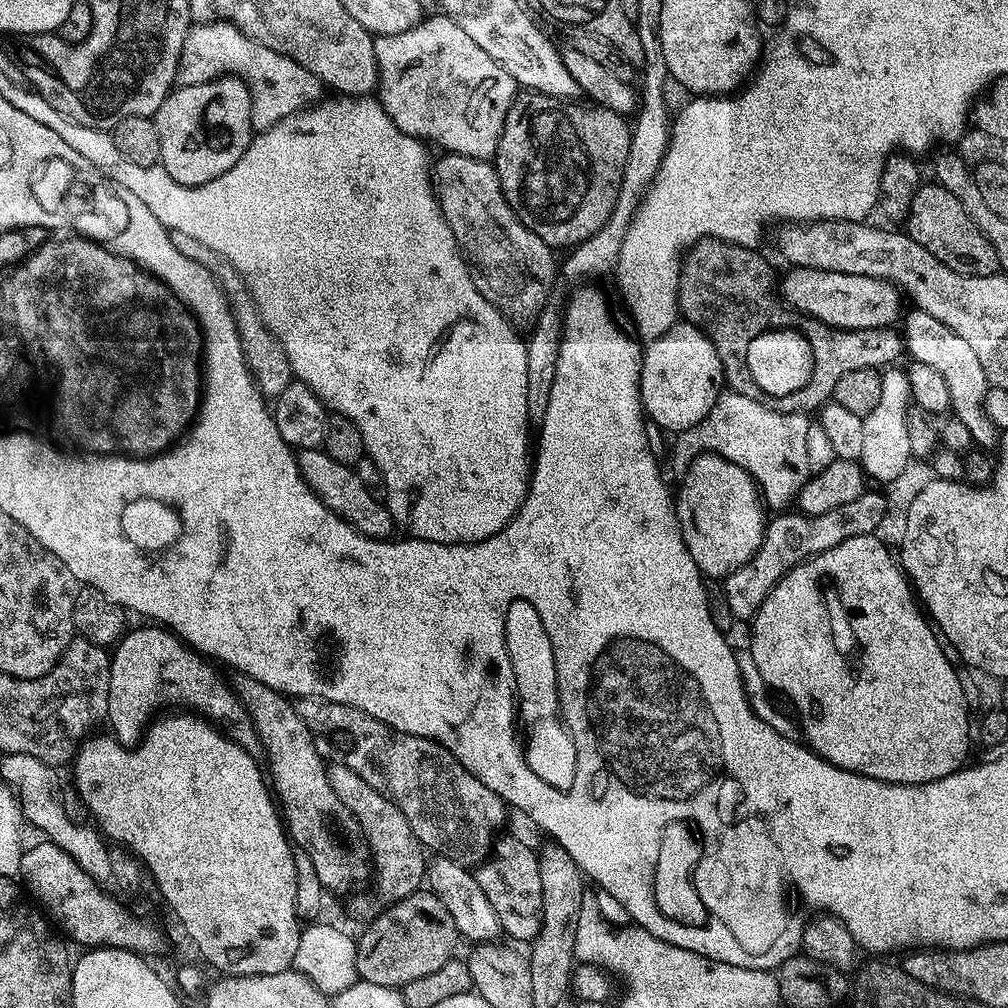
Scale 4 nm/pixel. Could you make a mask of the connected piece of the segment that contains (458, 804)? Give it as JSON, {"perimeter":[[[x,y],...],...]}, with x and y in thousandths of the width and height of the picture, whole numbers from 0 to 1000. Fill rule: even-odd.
{"perimeter":[[[313,692],[295,693],[293,700],[296,708],[304,716],[304,720],[313,730],[329,731],[332,726],[347,728],[347,732],[351,736],[351,744],[347,744],[343,748],[344,762],[358,770],[371,784],[375,784],[375,788],[379,788],[387,796],[391,796],[391,800],[395,800],[395,804],[399,804],[403,815],[407,815],[407,823],[411,823],[418,838],[426,846],[433,845],[429,847],[436,847],[446,853],[455,853],[461,859],[473,856],[472,848],[476,845],[476,833],[482,832],[487,827],[488,817],[495,815],[496,809],[502,805],[502,799],[491,787],[482,784],[482,780],[478,780],[478,776],[474,776],[474,772],[470,772],[470,768],[463,766],[446,744],[418,730],[393,726],[387,719],[367,712],[362,706],[351,700],[326,698],[323,694]]]}

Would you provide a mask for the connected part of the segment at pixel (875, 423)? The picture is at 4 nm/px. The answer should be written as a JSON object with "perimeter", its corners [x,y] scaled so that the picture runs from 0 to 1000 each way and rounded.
{"perimeter":[[[882,363],[875,369],[875,395],[871,395],[871,403],[856,413],[857,422],[855,450],[852,461],[857,465],[858,473],[875,478],[887,476],[899,466],[899,460],[906,455],[903,446],[903,431],[901,430],[901,414],[903,398],[905,397],[904,383],[901,381],[901,370],[896,364]]]}

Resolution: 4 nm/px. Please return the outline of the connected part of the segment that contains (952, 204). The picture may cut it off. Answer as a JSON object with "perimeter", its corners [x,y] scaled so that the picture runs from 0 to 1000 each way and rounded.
{"perimeter":[[[914,182],[906,199],[903,200],[899,215],[899,229],[907,240],[911,240],[931,260],[942,264],[950,272],[962,272],[963,274],[987,274],[992,270],[990,252],[986,252],[986,244],[982,244],[980,237],[970,228],[970,224],[954,208],[954,200],[942,192],[931,182]]]}

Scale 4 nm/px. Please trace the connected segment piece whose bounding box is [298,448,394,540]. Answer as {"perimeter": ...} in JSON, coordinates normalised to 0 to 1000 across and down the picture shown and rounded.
{"perimeter":[[[303,444],[297,449],[298,468],[302,476],[316,490],[325,504],[330,504],[343,519],[350,520],[361,532],[380,536],[390,531],[391,517],[384,499],[373,496],[374,489],[355,474],[352,463],[331,458],[327,450],[317,444]]]}

